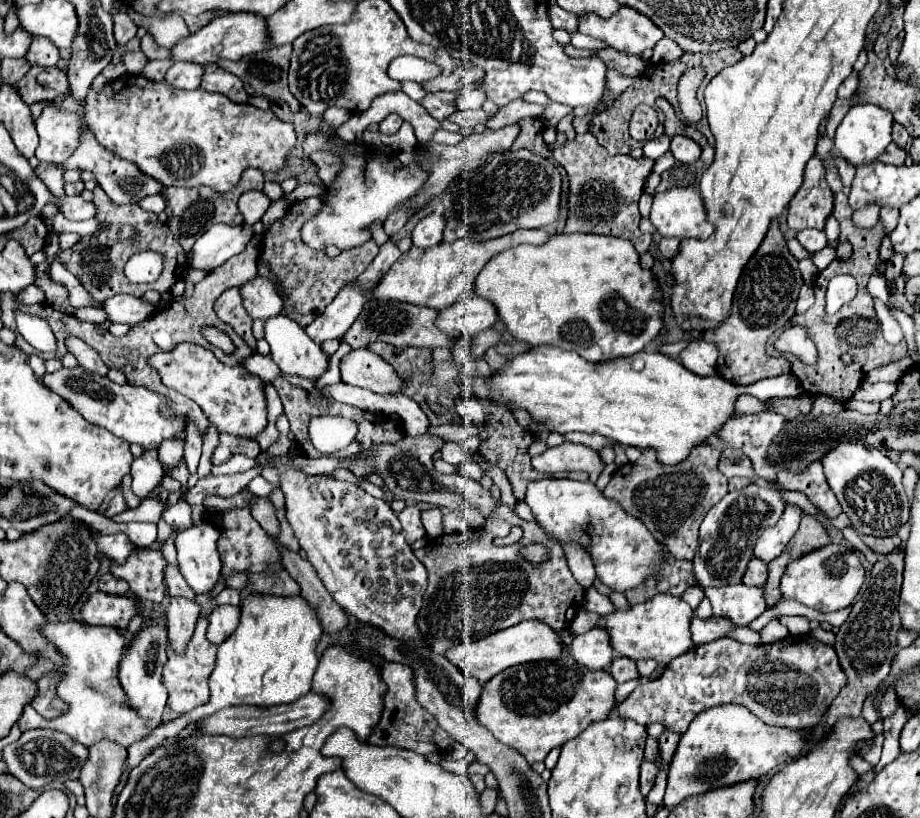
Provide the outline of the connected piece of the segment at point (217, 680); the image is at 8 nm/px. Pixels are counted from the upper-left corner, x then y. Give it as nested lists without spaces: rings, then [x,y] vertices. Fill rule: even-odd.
[[[253,593],[253,595],[243,597],[239,627],[217,647],[217,665],[209,677],[211,701],[207,705],[187,713],[189,721],[209,717],[211,713],[215,713],[223,707],[241,705],[241,703],[281,705],[281,703],[297,701],[299,697],[303,697],[305,693],[311,691],[311,679],[313,679],[317,663],[319,663],[317,645],[319,645],[321,635],[323,635],[323,625],[317,617],[317,611],[301,595],[283,597],[283,595],[273,595],[273,593],[259,593],[259,595]]]

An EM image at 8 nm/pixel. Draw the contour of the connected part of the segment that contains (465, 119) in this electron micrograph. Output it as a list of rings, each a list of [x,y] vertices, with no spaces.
[[[483,109],[477,111],[455,111],[453,115],[449,115],[449,121],[457,123],[459,127],[475,127],[479,123],[487,123],[489,119],[493,119],[493,115],[487,115]]]

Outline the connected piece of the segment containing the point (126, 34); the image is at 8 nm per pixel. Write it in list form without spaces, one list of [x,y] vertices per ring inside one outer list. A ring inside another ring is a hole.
[[[121,11],[113,17],[113,25],[114,36],[119,45],[125,45],[137,33],[135,23],[125,13],[121,13]]]

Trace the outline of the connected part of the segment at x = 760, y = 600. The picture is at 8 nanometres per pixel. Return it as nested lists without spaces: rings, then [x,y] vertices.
[[[745,583],[729,589],[707,589],[705,597],[715,603],[715,615],[729,617],[735,625],[749,625],[765,609],[765,587],[749,587]]]

